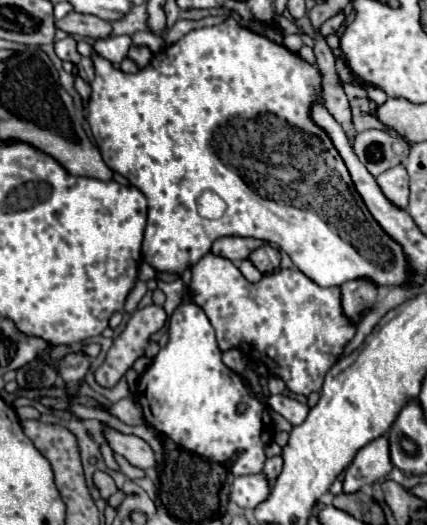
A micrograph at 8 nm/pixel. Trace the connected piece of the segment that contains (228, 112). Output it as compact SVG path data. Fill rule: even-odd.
M231 16L217 26L191 30L179 42L175 42L173 46L163 48L159 54L155 54L151 64L135 74L125 74L125 72L113 68L113 64L107 58L99 56L95 50L91 52L91 60L95 66L95 80L91 82L93 94L89 100L89 118L87 120L89 120L93 138L101 150L105 164L109 168L113 168L115 172L119 172L121 176L125 176L133 186L137 184L137 188L147 198L149 210L147 210L147 226L145 226L145 234L143 234L141 252L143 252L143 260L149 266L153 266L159 272L181 274L185 268L197 264L209 252L213 240L217 240L221 236L243 236L243 238L257 238L257 240L263 240L269 244L277 244L277 248L283 248L289 254L291 262L319 286L341 286L349 280L359 280L359 278L367 278L375 286L405 286L411 282L409 264L407 264L401 244L395 242L375 222L375 218L369 214L367 206L363 204L361 196L353 188L351 176L349 176L343 160L339 158L339 152L335 152L331 140L327 140L327 134L321 128L315 128L315 124L311 124L311 118L309 118L311 104L315 100L323 100L323 94L319 92L319 68L317 66L307 64L297 54L291 54L285 46L279 46L273 40L267 40L265 36L261 36L257 32L239 28L237 20ZM205 190L219 194L227 204L227 210L219 220L201 218L197 212L197 198Z

